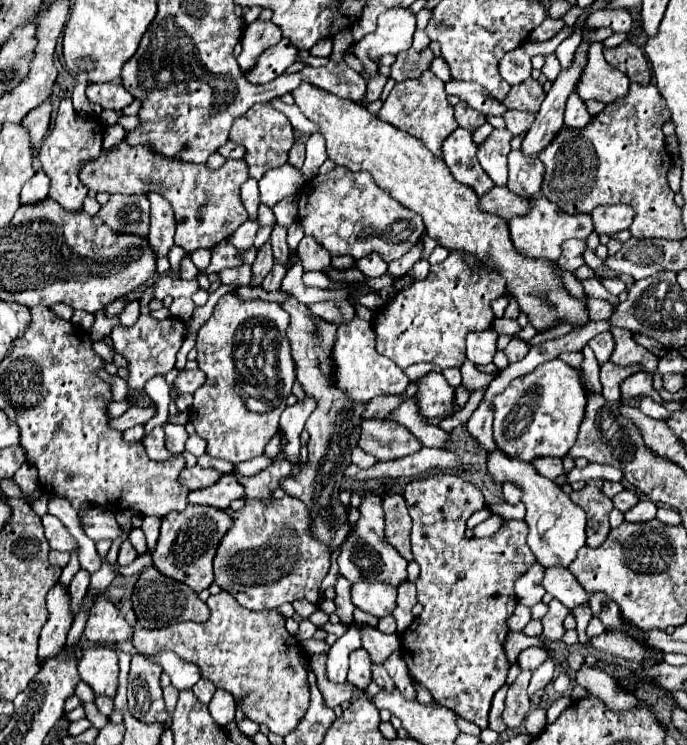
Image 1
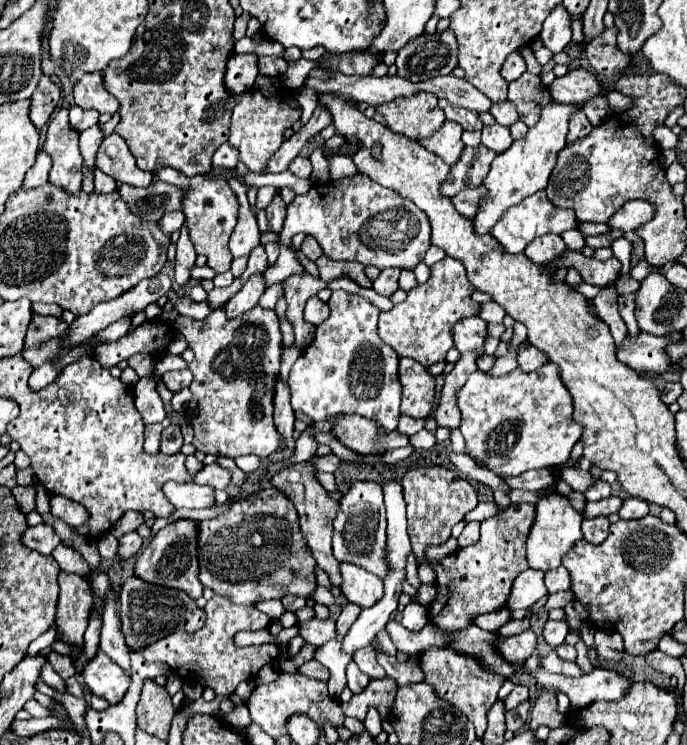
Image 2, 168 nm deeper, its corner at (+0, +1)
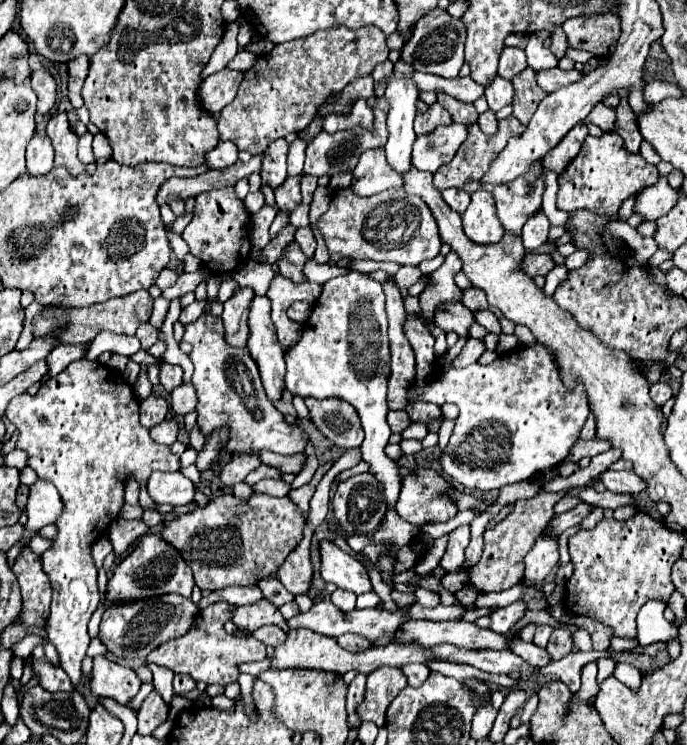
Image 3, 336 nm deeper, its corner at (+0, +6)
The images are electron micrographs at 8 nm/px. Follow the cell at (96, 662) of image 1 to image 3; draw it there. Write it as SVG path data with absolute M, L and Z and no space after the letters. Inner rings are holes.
M94 657L90 687L96 697L110 697L126 705L138 693L140 683L142 681L132 669L112 663L106 657Z

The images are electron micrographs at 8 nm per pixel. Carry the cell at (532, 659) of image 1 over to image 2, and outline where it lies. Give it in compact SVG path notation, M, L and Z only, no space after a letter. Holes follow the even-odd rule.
M526 630L516 636L502 638L498 642L498 652L512 664L524 664L530 654L536 650L536 634L532 630Z

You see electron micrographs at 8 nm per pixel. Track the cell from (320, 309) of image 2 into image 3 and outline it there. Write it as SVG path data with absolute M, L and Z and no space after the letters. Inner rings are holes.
M294 303L294 305L288 309L286 315L288 315L292 321L302 323L302 321L306 321L306 317L310 315L310 305L306 305L306 303Z

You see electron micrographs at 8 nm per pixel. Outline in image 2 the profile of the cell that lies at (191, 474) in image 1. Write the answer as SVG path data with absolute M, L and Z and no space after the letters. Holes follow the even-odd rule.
M208 464L208 466L202 466L202 470L194 474L192 482L206 484L216 490L224 490L230 484L230 472L218 464Z

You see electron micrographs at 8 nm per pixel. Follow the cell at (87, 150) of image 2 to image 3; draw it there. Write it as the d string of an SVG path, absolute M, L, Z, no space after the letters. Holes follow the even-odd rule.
M88 131L80 137L78 157L80 157L80 161L82 161L84 165L88 165L88 163L94 163L94 161L96 161L94 151L92 151L92 139L94 139L94 135L92 135L92 133L88 133Z

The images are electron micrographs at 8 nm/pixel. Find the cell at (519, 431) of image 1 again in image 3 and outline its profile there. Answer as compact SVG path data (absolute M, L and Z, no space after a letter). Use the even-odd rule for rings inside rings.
M542 343L516 347L508 353L498 355L490 365L472 363L464 369L450 367L436 381L426 383L424 387L416 387L410 393L410 399L432 401L436 405L458 405L460 415L456 419L452 437L440 455L440 465L444 473L450 475L454 481L458 481L466 489L478 491L496 491L504 485L524 481L546 469L558 467L578 441L590 413L584 387L576 385L574 389L568 389L564 385L558 361L554 361L554 353L550 353L550 349Z

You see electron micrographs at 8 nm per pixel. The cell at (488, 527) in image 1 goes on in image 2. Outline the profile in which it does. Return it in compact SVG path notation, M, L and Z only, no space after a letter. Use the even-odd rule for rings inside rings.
M468 522L466 528L462 530L460 538L458 538L458 544L460 546L470 546L470 544L478 542L478 534L480 534L480 522Z

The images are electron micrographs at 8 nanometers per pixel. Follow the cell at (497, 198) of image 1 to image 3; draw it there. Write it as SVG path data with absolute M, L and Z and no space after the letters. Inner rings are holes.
M456 187L444 189L444 191L442 191L442 197L444 197L444 201L446 201L454 211L458 211L460 215L466 211L466 207L468 207L468 203L470 203L470 195L468 195L466 191L462 191L462 189L456 189Z

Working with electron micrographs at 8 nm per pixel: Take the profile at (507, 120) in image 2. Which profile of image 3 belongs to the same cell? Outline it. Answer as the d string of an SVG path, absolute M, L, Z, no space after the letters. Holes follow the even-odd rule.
M496 75L486 87L484 87L484 95L488 99L488 105L492 111L498 111L502 109L504 105L510 105L512 103L512 95L514 95L514 89L512 89L512 83L500 75Z

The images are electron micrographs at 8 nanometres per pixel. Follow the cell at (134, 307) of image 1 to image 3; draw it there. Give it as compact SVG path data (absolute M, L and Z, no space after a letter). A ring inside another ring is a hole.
M98 333L98 337L92 341L92 345L88 347L84 359L96 361L102 353L118 353L124 357L134 355L136 351L140 351L140 341L136 337L128 337L128 335L116 335L116 333Z

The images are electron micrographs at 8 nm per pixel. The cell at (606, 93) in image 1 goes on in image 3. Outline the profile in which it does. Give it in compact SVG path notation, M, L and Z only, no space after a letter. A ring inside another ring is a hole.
M552 67L552 69L546 69L546 71L538 71L536 73L536 81L538 85L546 91L546 93L552 93L564 85L570 85L574 81L578 81L584 73L572 69L572 71L562 71L558 67Z

